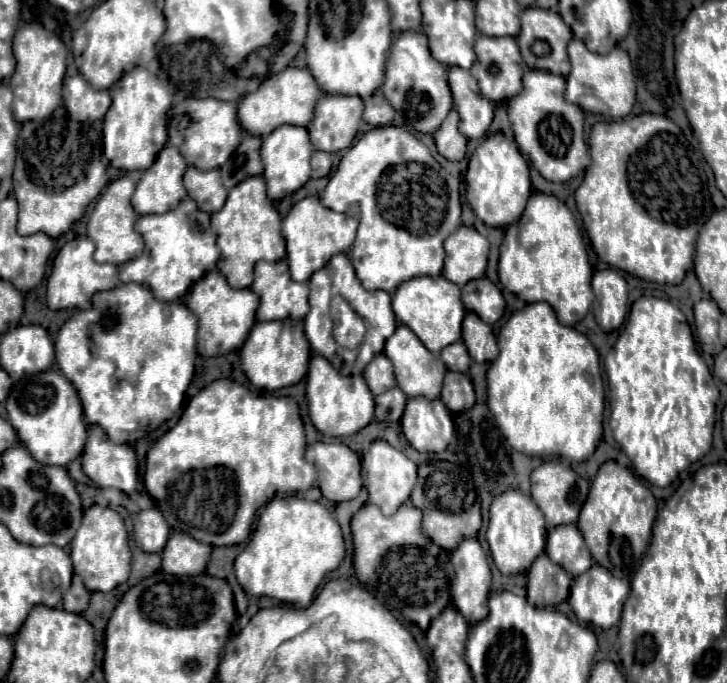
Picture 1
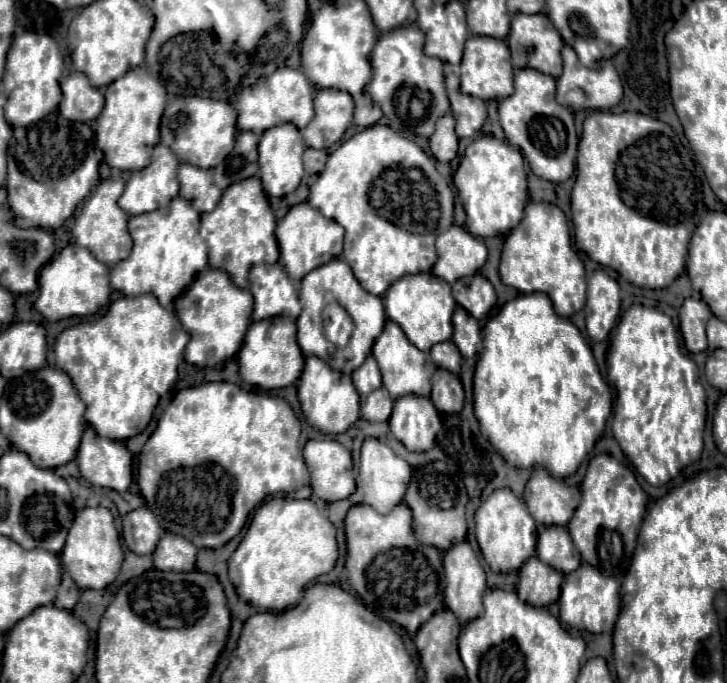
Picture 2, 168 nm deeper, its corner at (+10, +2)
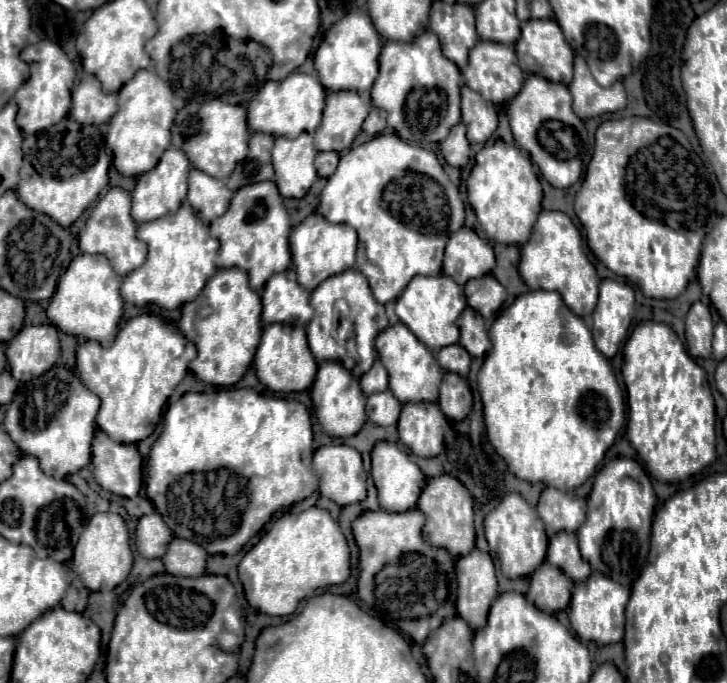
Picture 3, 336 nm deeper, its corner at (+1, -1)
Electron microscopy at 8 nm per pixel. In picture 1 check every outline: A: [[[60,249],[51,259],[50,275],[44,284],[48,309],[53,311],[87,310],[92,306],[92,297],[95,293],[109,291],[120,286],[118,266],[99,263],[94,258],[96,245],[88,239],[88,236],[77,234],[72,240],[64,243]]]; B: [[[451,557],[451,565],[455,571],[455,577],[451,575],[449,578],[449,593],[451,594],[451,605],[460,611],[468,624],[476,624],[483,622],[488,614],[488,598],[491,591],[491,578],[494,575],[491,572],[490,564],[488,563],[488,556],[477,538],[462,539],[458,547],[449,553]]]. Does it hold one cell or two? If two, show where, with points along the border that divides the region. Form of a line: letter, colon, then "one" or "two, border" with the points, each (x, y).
A: one
B: one

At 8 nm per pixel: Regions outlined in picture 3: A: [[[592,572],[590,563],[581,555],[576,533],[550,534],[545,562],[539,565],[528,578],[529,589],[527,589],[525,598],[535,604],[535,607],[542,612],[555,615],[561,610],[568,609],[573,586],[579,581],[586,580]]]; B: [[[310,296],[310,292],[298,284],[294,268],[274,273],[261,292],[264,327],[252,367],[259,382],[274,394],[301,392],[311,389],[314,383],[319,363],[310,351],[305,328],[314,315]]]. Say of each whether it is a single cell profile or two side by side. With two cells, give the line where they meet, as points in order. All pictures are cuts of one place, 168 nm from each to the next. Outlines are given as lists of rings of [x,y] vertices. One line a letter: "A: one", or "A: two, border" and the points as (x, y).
A: two, border (545, 561), (547, 560), (555, 567), (559, 567), (575, 582)
B: two, border (264, 326), (269, 323), (285, 322), (296, 323), (304, 327)

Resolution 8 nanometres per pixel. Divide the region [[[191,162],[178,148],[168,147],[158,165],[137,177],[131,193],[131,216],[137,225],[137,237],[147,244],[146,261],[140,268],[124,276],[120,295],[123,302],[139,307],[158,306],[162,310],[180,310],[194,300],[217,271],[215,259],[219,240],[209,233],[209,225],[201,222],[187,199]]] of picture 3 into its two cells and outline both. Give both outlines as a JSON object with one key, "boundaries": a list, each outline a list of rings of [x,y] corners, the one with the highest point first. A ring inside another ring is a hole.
{"boundaries":[[[[168,147],[153,170],[137,177],[134,191],[131,193],[131,216],[135,224],[158,220],[170,213],[175,213],[187,199],[190,170],[191,162],[187,159],[186,154],[178,148]]],[[[186,200],[175,213],[137,225],[137,237],[147,244],[147,257],[140,268],[122,279],[120,295],[129,305],[147,307],[153,304],[169,313],[171,310],[178,312],[202,293],[210,277],[216,274],[219,240],[210,235],[209,225],[196,217]]]]}

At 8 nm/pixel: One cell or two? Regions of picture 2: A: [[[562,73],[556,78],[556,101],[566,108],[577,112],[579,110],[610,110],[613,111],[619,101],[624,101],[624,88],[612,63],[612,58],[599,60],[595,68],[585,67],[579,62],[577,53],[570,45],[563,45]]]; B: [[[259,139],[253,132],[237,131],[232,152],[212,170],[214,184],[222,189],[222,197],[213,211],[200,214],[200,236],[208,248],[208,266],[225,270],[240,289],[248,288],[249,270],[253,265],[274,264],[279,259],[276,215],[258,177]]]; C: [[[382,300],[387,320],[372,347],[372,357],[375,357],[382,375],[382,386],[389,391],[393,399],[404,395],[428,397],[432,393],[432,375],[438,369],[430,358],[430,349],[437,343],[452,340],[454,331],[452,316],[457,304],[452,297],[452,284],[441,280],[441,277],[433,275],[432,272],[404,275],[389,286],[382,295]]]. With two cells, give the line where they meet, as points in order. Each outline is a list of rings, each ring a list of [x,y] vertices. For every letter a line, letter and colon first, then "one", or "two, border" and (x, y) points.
A: one
B: two, border (257, 176), (253, 175), (237, 180), (222, 190)
C: two, border (387, 319), (393, 320), (418, 348), (428, 353)

